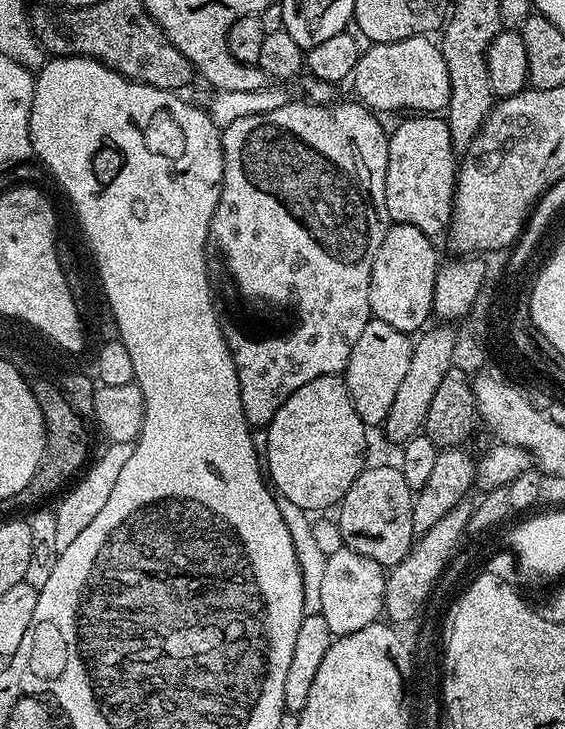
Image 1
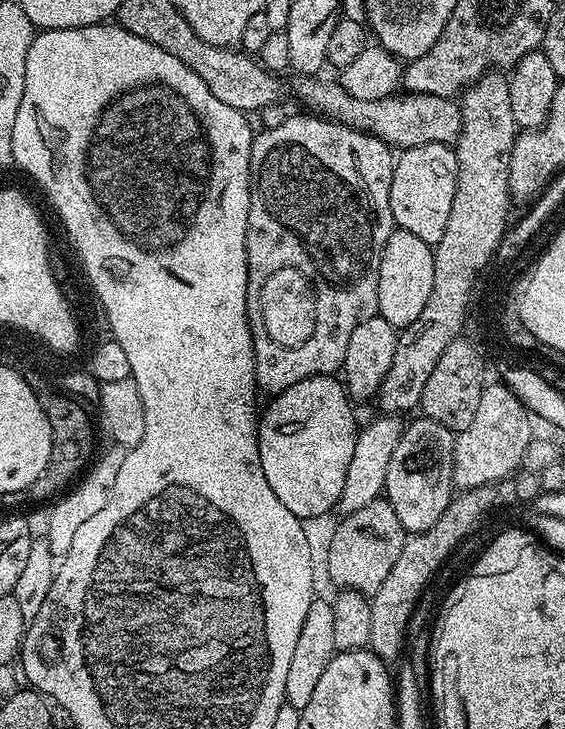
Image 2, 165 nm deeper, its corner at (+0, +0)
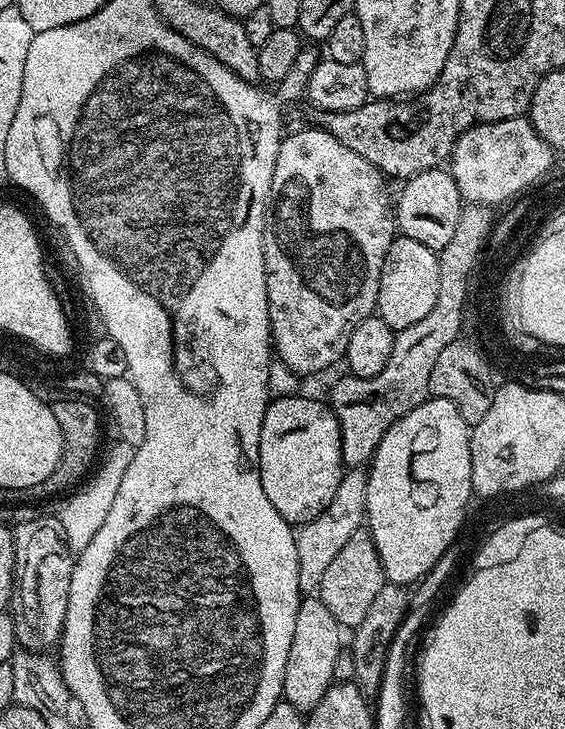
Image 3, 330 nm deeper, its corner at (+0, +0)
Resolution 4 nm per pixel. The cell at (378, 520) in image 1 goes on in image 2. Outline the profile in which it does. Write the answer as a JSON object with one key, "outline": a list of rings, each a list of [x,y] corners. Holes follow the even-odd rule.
{"outline":[[[386,498],[349,512],[343,519],[328,540],[328,576],[337,589],[360,592],[371,598],[390,574],[394,562],[398,562],[398,554],[402,554],[406,539],[404,527]]]}

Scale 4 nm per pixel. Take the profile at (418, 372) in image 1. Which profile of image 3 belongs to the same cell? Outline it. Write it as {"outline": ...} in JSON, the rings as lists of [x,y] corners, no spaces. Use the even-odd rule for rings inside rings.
{"outline":[[[364,468],[347,469],[343,478],[338,482],[338,490],[334,490],[334,498],[330,498],[330,506],[326,506],[326,510],[322,510],[322,514],[318,514],[318,518],[314,518],[296,532],[298,582],[301,593],[312,594],[319,589],[322,574],[326,574],[330,562],[334,562],[338,550],[342,550],[342,546],[346,546],[350,534],[361,531],[365,527],[367,481],[368,474]]]}

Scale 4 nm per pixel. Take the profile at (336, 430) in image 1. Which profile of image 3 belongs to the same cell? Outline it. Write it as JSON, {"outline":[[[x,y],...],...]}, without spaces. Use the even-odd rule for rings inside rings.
{"outline":[[[293,394],[278,397],[269,403],[262,422],[262,438],[260,439],[260,477],[262,490],[266,490],[266,498],[274,505],[274,510],[282,514],[289,524],[303,526],[309,524],[326,506],[330,506],[330,498],[334,498],[334,490],[338,490],[338,482],[345,474],[342,458],[342,442],[340,427],[331,407],[323,399],[311,400],[308,396]]]}

